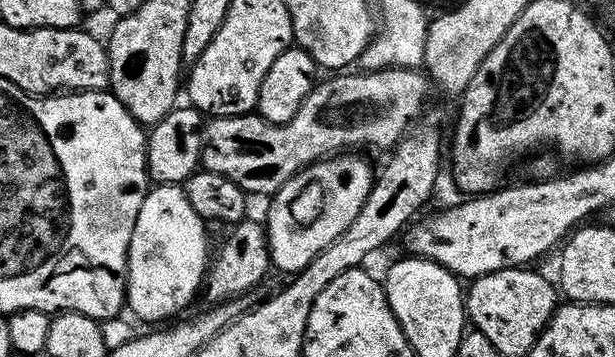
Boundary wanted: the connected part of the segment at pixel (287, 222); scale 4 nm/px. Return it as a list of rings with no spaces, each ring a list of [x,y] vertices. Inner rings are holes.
[[[330,155],[321,161],[313,161],[292,179],[288,179],[279,189],[269,198],[270,210],[264,216],[266,226],[266,242],[270,248],[270,264],[275,270],[293,275],[299,273],[336,235],[340,235],[360,215],[360,207],[364,207],[364,199],[368,199],[370,186],[374,184],[376,176],[375,170],[370,170],[370,165],[365,161],[365,156],[354,155],[358,157],[346,157],[347,155]]]

